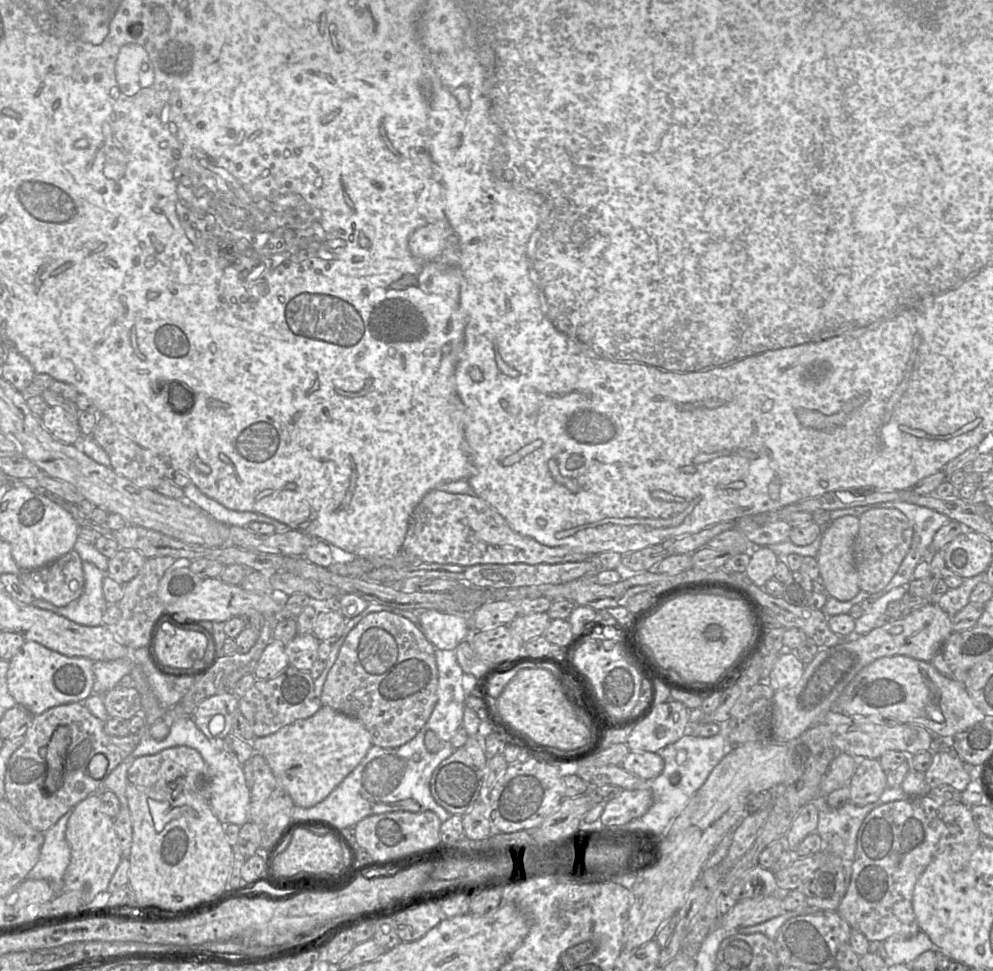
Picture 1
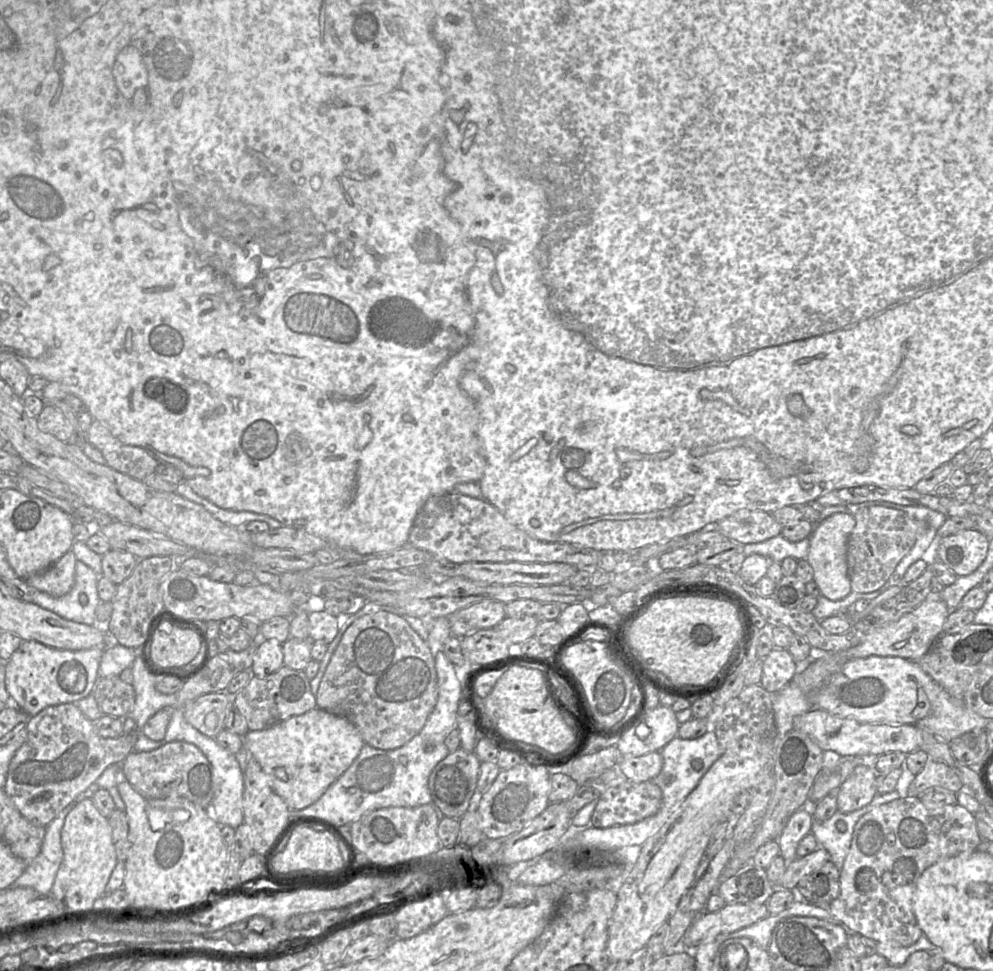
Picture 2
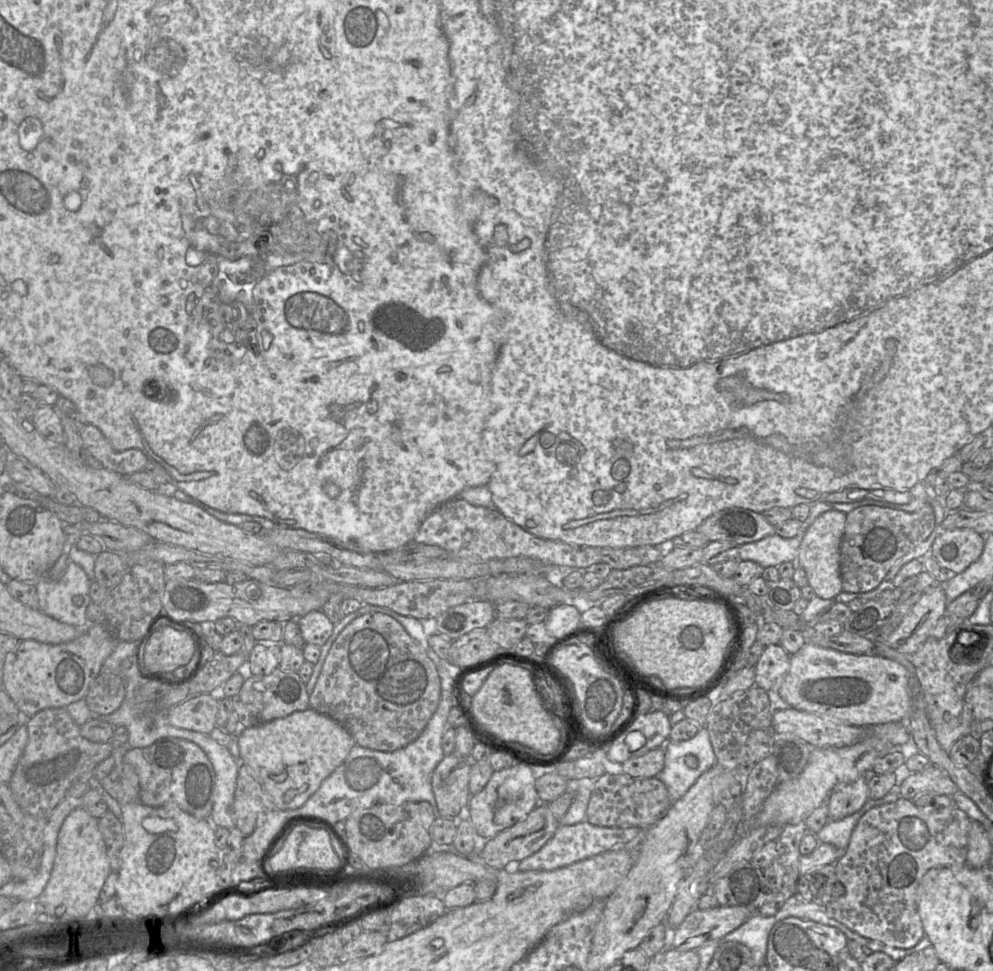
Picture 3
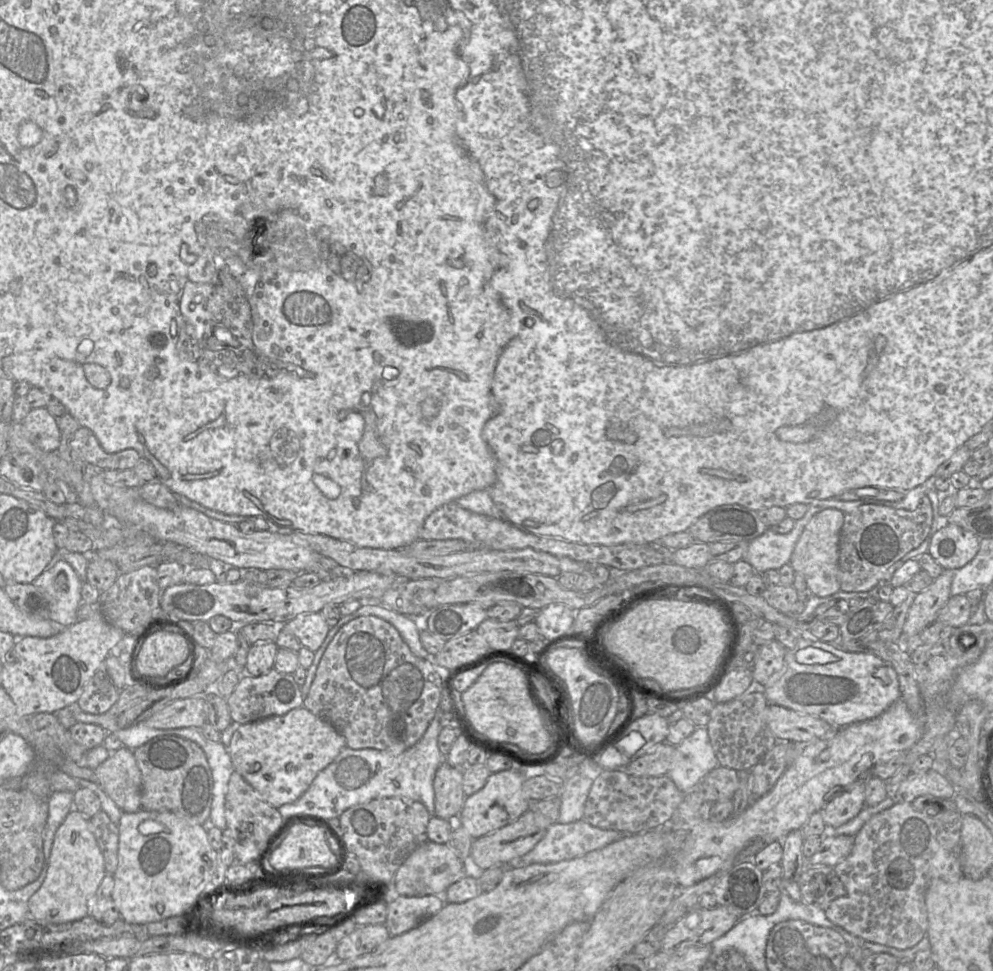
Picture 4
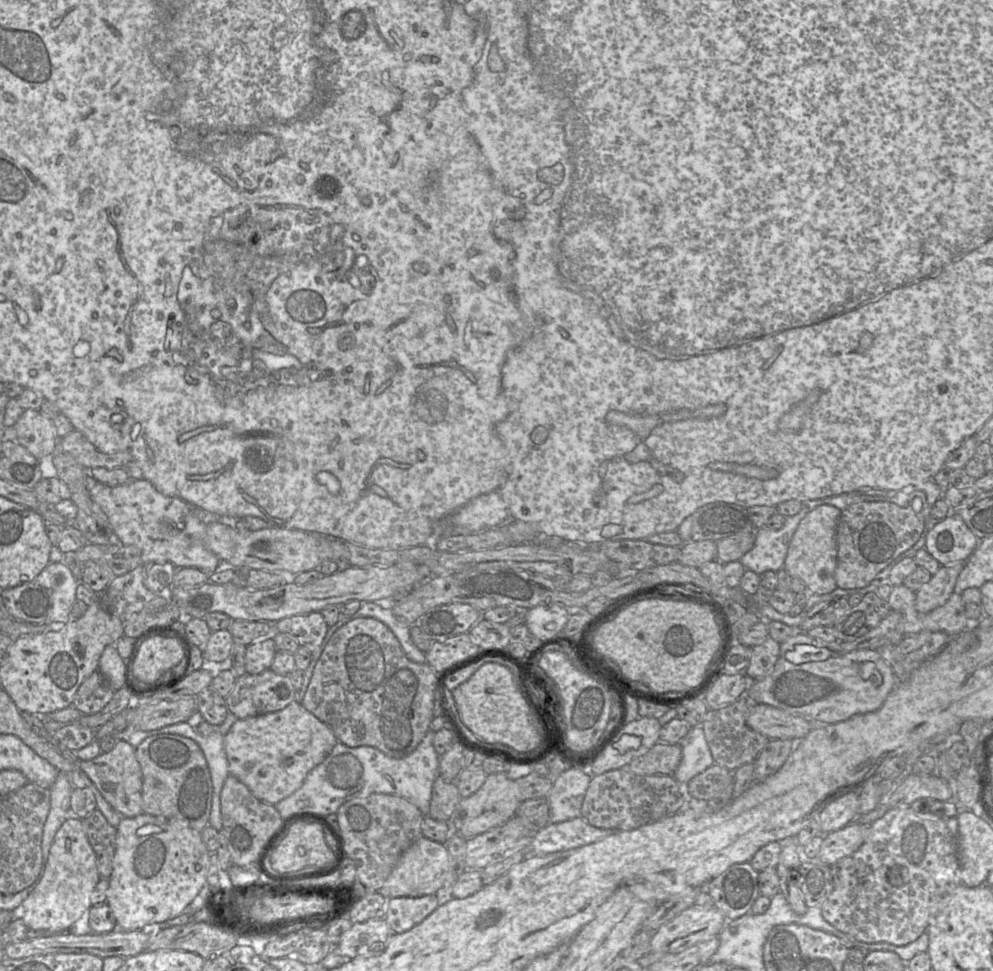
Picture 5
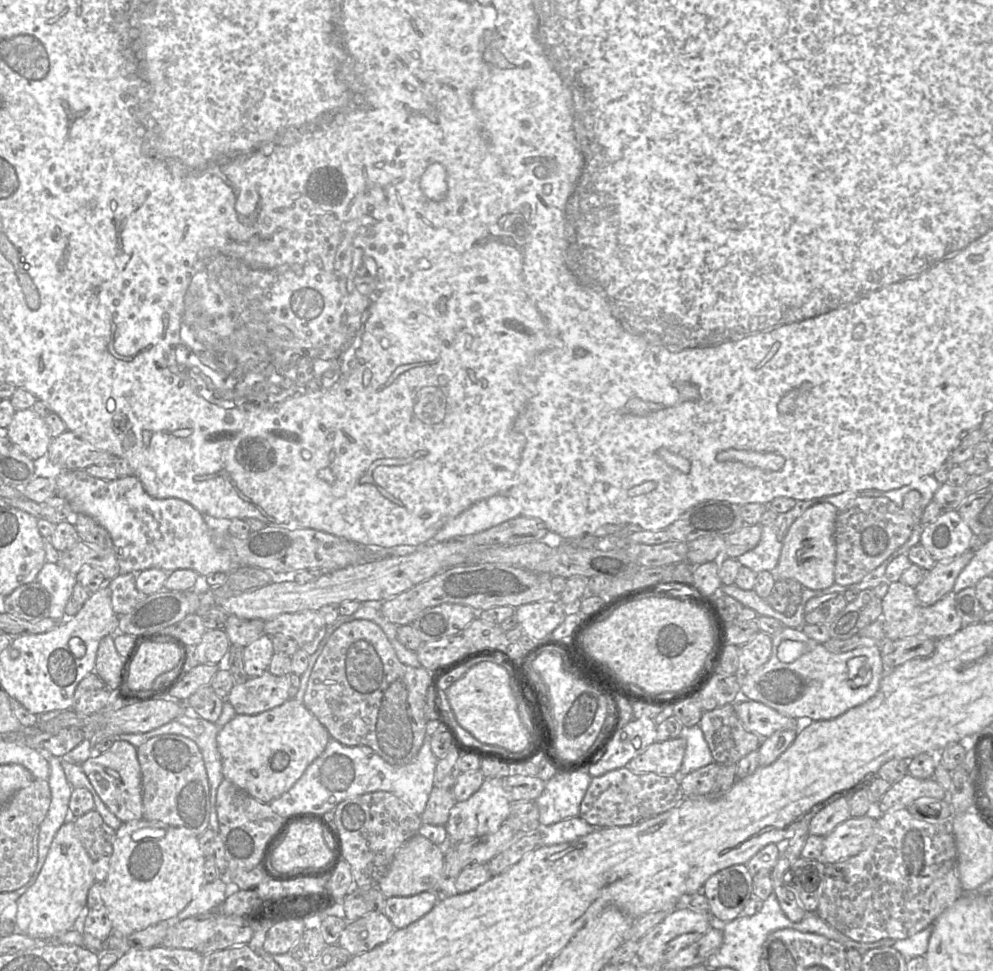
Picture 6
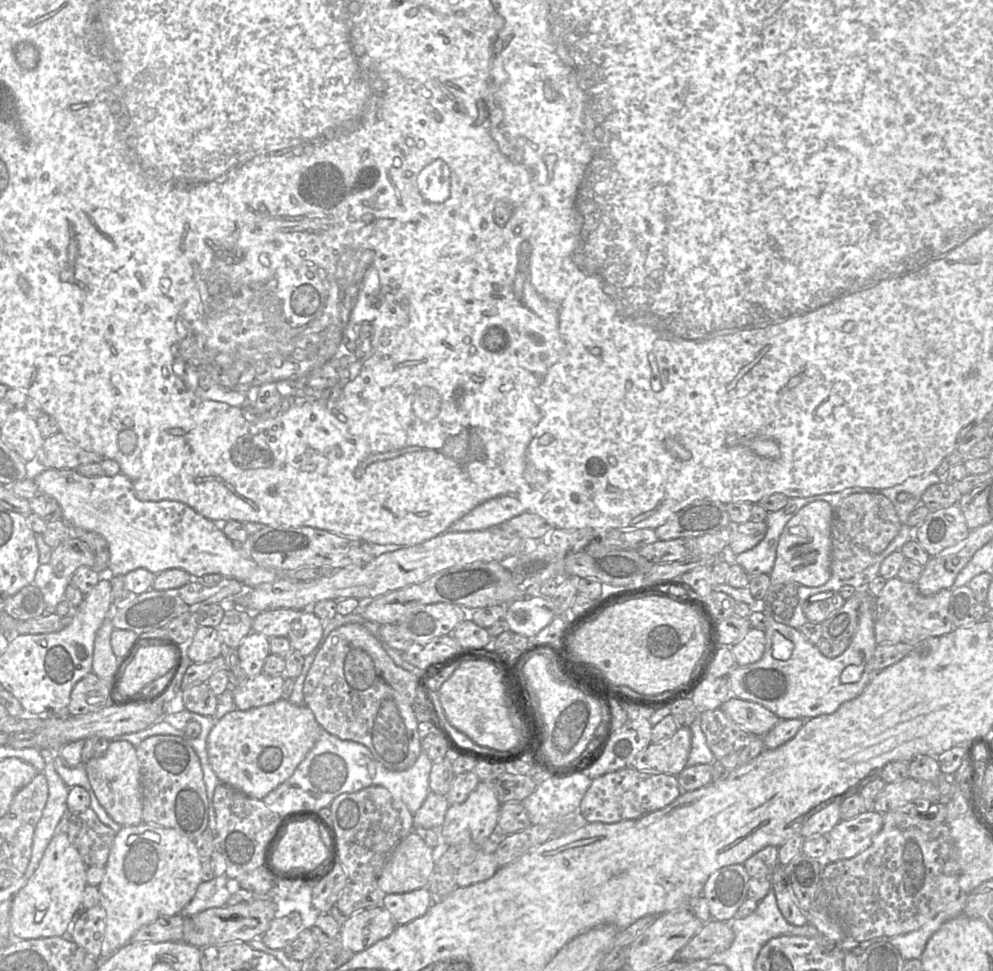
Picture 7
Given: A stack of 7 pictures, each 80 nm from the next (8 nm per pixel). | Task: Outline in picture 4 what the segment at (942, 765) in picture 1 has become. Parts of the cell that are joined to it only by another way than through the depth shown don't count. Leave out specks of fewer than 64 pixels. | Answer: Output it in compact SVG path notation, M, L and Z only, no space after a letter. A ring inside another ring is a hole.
M931 768L925 772L910 773L903 780L896 792L889 791L889 797L896 803L912 803L921 795L932 795L940 798L954 798L956 788L951 781Z

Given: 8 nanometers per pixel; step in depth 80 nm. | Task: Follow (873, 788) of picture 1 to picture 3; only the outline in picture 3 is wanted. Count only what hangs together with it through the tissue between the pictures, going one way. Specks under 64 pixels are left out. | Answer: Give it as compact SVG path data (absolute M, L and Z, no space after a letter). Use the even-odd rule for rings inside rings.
M868 775L856 781L838 786L827 799L830 820L841 820L859 811L869 800Z

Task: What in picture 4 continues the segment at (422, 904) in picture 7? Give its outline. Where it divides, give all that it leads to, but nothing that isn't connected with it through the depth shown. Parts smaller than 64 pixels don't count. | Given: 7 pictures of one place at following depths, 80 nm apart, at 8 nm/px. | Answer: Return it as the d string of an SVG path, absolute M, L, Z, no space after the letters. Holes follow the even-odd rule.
M436 895L399 896L387 904L385 925L391 936L401 935L421 925L443 907L444 903Z

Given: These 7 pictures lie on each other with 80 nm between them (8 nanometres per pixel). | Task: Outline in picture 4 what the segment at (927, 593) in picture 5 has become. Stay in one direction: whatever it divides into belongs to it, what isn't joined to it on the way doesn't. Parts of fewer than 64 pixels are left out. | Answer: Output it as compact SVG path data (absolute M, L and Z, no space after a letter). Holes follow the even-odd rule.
M944 569L927 589L916 595L903 626L903 638L919 634L936 621L939 611L951 597L954 573L954 570Z

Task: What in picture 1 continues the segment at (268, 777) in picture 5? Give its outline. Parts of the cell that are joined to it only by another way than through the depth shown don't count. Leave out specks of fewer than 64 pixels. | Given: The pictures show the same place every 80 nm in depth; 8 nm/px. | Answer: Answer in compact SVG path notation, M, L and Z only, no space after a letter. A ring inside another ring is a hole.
M322 706L311 717L296 720L271 735L255 737L251 743L255 753L264 757L294 805L302 808L323 801L358 766L373 745L371 735L361 721L329 706Z

